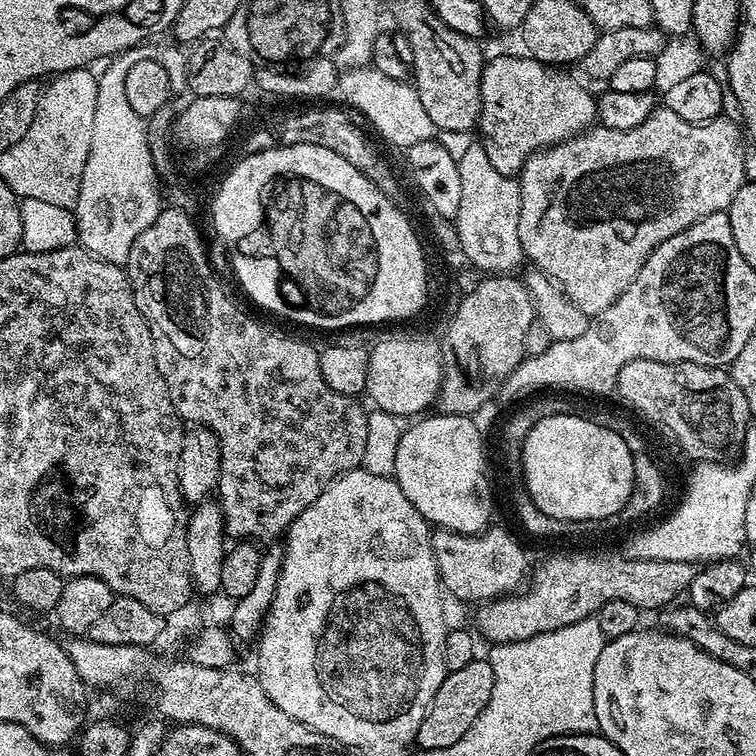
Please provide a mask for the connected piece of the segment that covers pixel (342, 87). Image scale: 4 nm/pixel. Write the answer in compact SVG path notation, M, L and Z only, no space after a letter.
M371 66L343 71L336 79L331 99L360 111L388 143L400 147L400 150L433 139L437 133L415 87L407 81L389 78Z

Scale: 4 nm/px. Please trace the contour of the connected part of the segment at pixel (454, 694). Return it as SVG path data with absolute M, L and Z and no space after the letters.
M477 658L462 666L462 670L448 672L442 686L438 686L438 694L434 694L426 718L422 718L422 726L418 726L415 747L420 750L442 750L442 746L454 746L454 742L458 742L458 738L474 726L478 714L482 714L486 702L490 702L493 690L494 674L487 659Z

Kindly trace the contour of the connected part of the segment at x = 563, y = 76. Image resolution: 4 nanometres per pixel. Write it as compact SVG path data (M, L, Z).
M519 54L520 56L496 56L485 63L482 70L482 78L480 79L480 119L478 121L478 136L479 143L483 144L486 150L486 158L490 158L490 163L494 165L494 170L498 170L498 174L506 174L507 176L515 177L523 168L525 162L533 156L534 153L542 148L548 148L551 144L557 144L563 140L568 140L572 136L577 136L579 132L586 132L589 128L597 123L596 118L596 102L597 97L591 96L578 81L572 76L567 76L567 71L561 70L559 67L549 67L547 64L540 64L537 60L533 60L527 54Z

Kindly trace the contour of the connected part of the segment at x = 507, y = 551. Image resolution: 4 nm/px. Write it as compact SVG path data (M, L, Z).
M492 526L476 536L436 530L432 532L432 549L447 595L457 596L473 606L515 593L529 575L528 556L523 546L504 528Z

